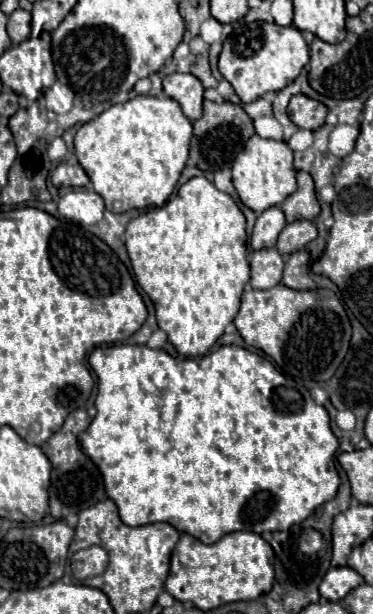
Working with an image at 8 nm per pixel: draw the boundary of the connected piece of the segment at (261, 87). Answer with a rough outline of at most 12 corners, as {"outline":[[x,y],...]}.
{"outline":[[240,23],[218,69],[242,103],[290,85],[310,51],[296,27]]}

